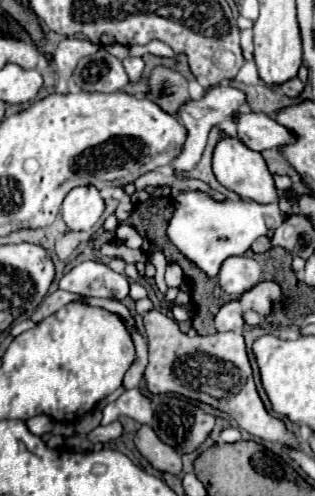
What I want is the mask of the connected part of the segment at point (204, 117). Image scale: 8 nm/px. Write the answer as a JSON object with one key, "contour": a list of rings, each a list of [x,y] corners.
{"contour":[[[221,84],[221,86],[215,86],[213,90],[209,90],[209,94],[205,94],[201,100],[189,100],[177,114],[177,120],[181,120],[183,128],[187,130],[187,140],[185,140],[185,148],[181,148],[181,156],[177,156],[173,162],[171,162],[171,168],[173,170],[191,170],[201,154],[203,154],[203,148],[205,148],[205,142],[207,142],[207,134],[211,130],[211,126],[229,126],[229,134],[237,134],[237,128],[235,128],[235,120],[237,120],[237,112],[241,110],[241,106],[245,106],[245,94],[233,86],[227,86],[227,84]]]}

